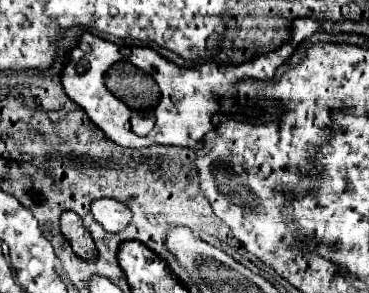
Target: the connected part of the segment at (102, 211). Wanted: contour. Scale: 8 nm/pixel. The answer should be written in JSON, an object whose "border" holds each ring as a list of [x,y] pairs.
{"border":[[[106,197],[92,201],[90,213],[110,233],[122,231],[130,223],[130,217],[132,217],[130,209],[124,203],[116,199],[106,199]]]}

